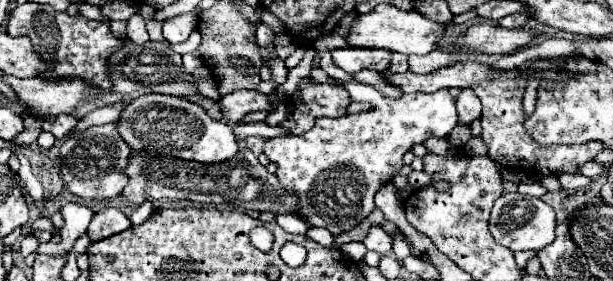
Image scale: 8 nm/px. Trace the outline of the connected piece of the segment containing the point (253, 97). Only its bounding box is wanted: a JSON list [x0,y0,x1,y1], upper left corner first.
[220,90,276,122]

